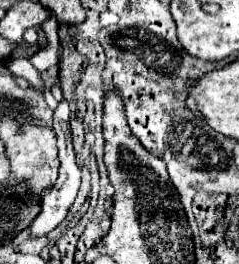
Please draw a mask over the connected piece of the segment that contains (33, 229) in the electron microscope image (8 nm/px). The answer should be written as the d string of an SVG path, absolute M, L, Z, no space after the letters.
M60 101L58 103L58 109L54 111L54 133L58 137L58 157L60 157L60 169L58 169L58 179L56 179L56 185L52 185L52 189L48 193L44 193L42 197L42 211L40 215L34 219L34 223L30 225L30 237L40 237L40 235L46 235L50 233L54 227L58 227L72 201L76 199L76 193L78 193L78 187L80 187L80 167L76 165L76 159L74 159L74 149L72 149L72 135L70 135L70 125L68 125L68 119L70 119L70 107L68 107L68 101Z

